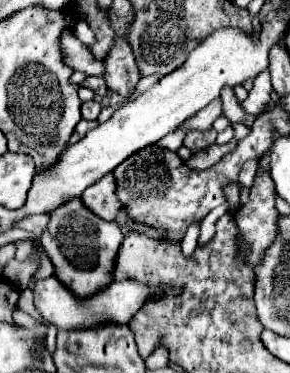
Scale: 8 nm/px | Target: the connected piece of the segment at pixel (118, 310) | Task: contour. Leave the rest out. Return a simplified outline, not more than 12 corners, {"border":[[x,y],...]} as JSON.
{"border":[[55,277],[33,303],[57,329],[127,323],[157,291],[123,279],[79,301]]}

